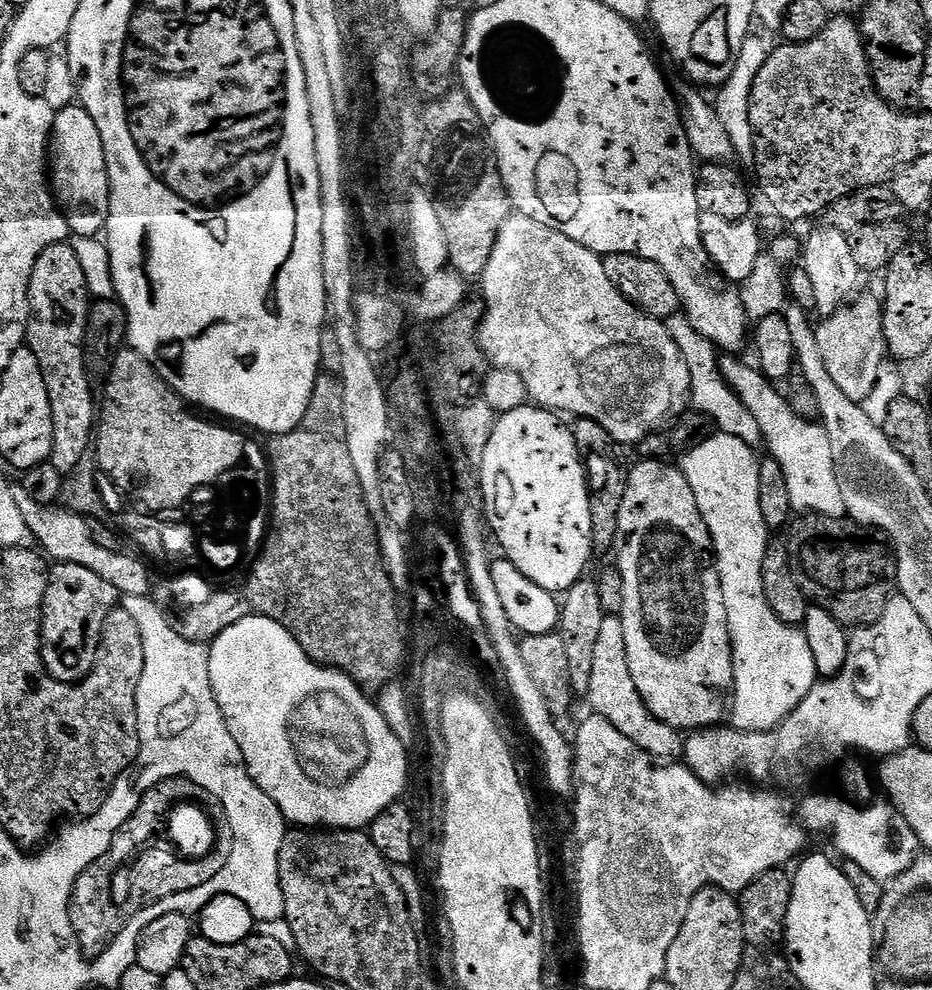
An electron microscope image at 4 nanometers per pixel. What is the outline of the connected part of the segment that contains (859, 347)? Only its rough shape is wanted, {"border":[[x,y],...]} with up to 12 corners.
{"border":[[857,295],[815,325],[815,351],[862,402],[885,367],[884,309]]}

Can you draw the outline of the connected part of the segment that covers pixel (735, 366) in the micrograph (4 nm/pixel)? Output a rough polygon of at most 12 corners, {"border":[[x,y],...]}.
{"border":[[759,367],[718,370],[758,418],[800,514],[844,516],[824,425],[788,405]]}

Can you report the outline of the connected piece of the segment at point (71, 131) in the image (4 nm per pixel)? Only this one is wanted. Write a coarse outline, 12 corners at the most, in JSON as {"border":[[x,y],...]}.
{"border":[[56,112],[50,188],[73,237],[108,222],[108,167],[93,119]]}

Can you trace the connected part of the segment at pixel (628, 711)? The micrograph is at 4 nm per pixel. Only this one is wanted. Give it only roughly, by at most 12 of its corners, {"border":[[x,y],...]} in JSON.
{"border":[[605,615],[586,699],[653,761],[685,737],[646,706],[619,615]]}

